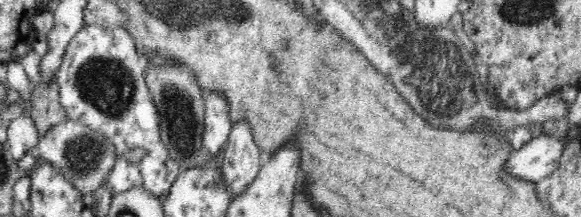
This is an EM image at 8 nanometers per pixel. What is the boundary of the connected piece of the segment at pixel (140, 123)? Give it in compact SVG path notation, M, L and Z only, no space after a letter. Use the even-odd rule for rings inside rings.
M84 23L68 44L56 78L59 98L69 120L103 133L115 148L117 160L106 183L109 192L115 196L133 187L143 187L163 200L181 169L161 141L158 108L144 77L146 68L147 61L137 52L135 39L127 28ZM136 148L146 150L147 154L139 163L131 163L125 155Z

